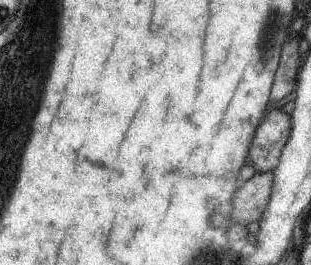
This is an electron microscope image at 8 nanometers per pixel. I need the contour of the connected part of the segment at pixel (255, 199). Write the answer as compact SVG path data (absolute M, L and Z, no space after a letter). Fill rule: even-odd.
M273 171L256 173L252 179L242 182L233 197L232 222L248 225L261 220L273 195L273 183Z

